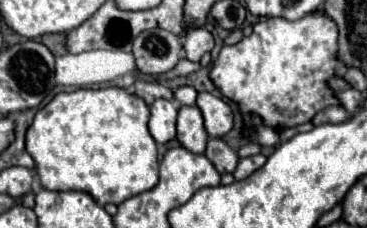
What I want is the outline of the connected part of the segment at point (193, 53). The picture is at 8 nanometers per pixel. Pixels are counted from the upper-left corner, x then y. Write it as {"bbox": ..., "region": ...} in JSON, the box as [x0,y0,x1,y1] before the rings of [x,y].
{"bbox":[185,28,215,62],"region":[[[187,28],[187,40],[185,40],[185,54],[187,54],[187,60],[191,62],[199,62],[201,56],[205,52],[211,52],[213,46],[215,46],[215,40],[213,40],[213,34],[205,28]]]}

